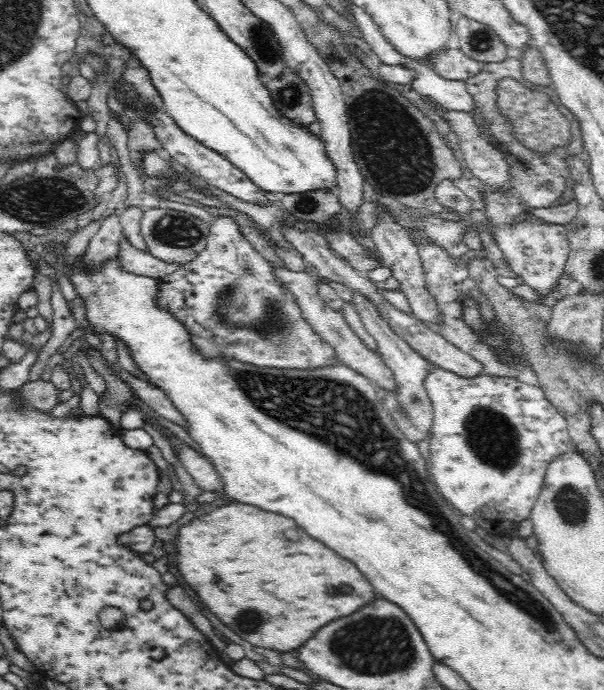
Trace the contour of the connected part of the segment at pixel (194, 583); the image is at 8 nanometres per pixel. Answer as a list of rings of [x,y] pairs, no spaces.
[[[226,501],[225,503],[206,508],[204,514],[196,516],[194,520],[190,520],[188,525],[179,526],[176,541],[176,554],[178,556],[177,565],[179,573],[183,576],[184,580],[192,586],[193,590],[202,598],[202,602],[210,608],[210,610],[222,621],[231,628],[234,632],[238,633],[241,637],[248,640],[254,645],[260,645],[268,649],[278,649],[280,652],[292,650],[300,641],[304,640],[308,635],[312,634],[315,628],[326,624],[333,618],[344,616],[354,612],[357,608],[363,607],[372,599],[375,599],[376,589],[370,586],[370,582],[362,576],[362,572],[344,556],[340,556],[338,552],[330,550],[328,546],[324,546],[320,540],[308,536],[304,530],[300,530],[292,518],[276,514],[276,512],[268,512],[262,510],[255,504],[246,503],[244,501]]]

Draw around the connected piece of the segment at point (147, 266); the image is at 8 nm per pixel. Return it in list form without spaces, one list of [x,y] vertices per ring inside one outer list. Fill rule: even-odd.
[[[123,240],[119,244],[118,254],[120,255],[122,267],[128,267],[130,271],[144,273],[156,278],[175,271],[181,265],[176,259],[162,259],[149,250],[136,250]]]

